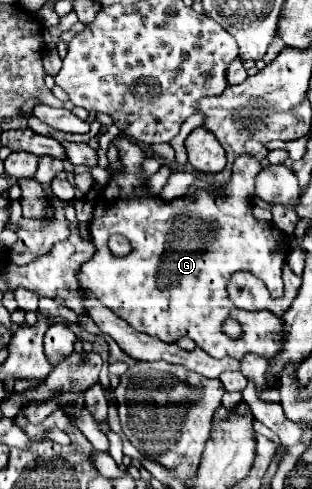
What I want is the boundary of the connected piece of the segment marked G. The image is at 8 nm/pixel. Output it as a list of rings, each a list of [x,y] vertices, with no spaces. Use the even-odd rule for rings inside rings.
[[[122,134],[114,138],[112,144],[118,148],[122,166],[112,174],[110,182],[104,186],[102,196],[94,206],[94,216],[90,220],[90,236],[96,252],[76,272],[80,288],[84,288],[84,292],[88,294],[94,294],[106,308],[126,320],[134,330],[160,338],[164,342],[174,342],[182,336],[188,336],[196,342],[198,348],[202,348],[214,358],[230,356],[242,360],[246,354],[258,354],[262,358],[276,356],[284,344],[282,318],[272,312],[244,312],[234,306],[226,290],[230,276],[238,270],[246,270],[266,284],[272,298],[282,296],[282,266],[288,252],[280,248],[290,248],[290,240],[274,224],[260,222],[252,216],[254,180],[262,170],[262,164],[254,156],[238,156],[234,160],[230,180],[220,186],[224,196],[212,196],[208,190],[196,190],[196,196],[180,196],[164,202],[148,190],[146,178],[142,176],[142,162],[146,160],[144,150]],[[114,232],[126,236],[132,244],[132,252],[124,258],[114,256],[106,246],[110,234]],[[226,318],[236,318],[240,322],[242,336],[238,340],[224,334],[222,324],[226,322]]]

